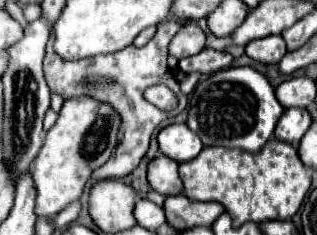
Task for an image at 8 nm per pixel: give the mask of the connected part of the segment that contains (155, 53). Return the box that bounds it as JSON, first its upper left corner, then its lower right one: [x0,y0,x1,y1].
[44,21,188,181]

